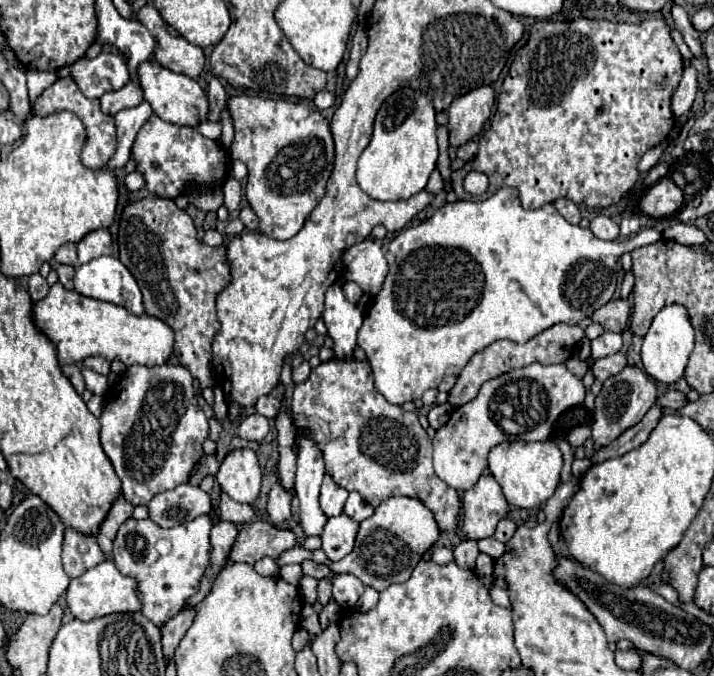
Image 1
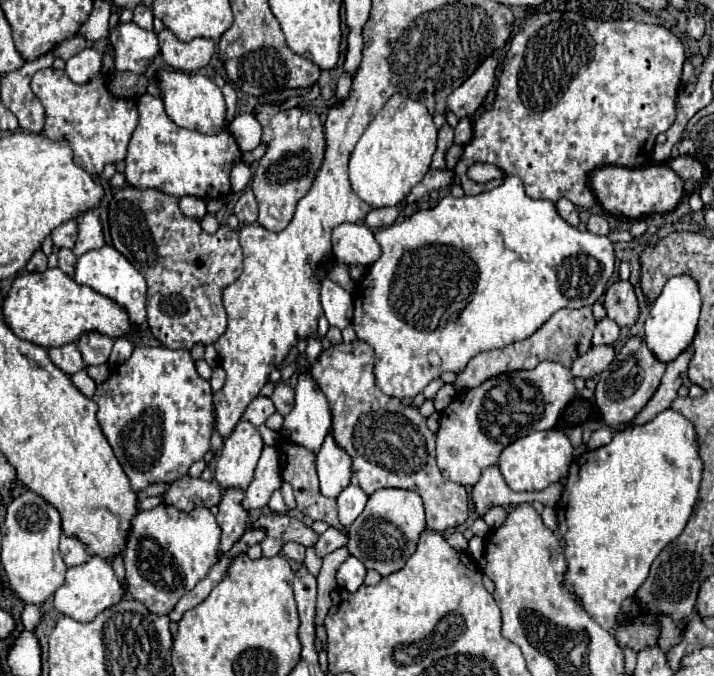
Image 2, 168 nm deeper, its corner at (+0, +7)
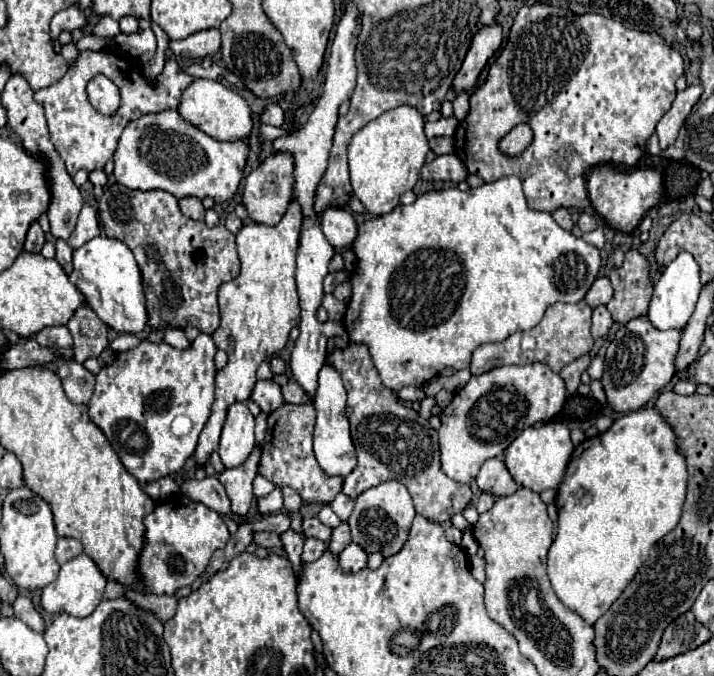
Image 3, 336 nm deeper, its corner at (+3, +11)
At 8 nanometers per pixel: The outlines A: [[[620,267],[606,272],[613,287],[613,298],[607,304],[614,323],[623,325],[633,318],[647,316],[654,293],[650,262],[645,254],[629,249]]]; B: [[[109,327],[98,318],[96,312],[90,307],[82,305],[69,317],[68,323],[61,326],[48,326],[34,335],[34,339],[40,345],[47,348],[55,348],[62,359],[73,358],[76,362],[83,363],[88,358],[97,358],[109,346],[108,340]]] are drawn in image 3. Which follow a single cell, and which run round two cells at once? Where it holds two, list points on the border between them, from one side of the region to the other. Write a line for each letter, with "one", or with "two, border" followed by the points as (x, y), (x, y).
A: one
B: two, border (65, 324), (72, 338), (73, 357)

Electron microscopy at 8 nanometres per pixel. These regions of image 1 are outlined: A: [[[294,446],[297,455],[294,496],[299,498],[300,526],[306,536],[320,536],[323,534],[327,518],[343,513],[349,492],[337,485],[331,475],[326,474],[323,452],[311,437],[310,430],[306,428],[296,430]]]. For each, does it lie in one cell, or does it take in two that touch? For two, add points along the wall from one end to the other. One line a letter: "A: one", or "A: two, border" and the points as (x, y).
A: two, border (326, 474), (319, 487), (318, 503), (322, 512), (328, 517)

